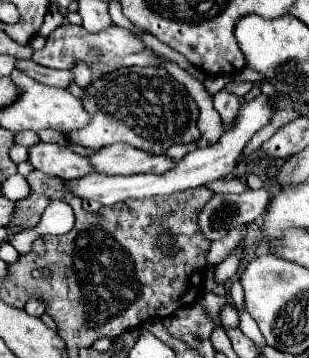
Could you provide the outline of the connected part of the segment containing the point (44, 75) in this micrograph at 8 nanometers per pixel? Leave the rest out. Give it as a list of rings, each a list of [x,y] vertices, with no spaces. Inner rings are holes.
[[[18,59],[16,61],[16,67],[26,71],[26,75],[30,75],[34,81],[42,83],[42,85],[52,85],[52,87],[60,87],[60,89],[68,89],[70,83],[74,83],[74,75],[72,71],[58,71],[58,69],[48,69],[48,67],[42,67],[38,63],[34,63],[32,59],[30,61],[22,61]]]

